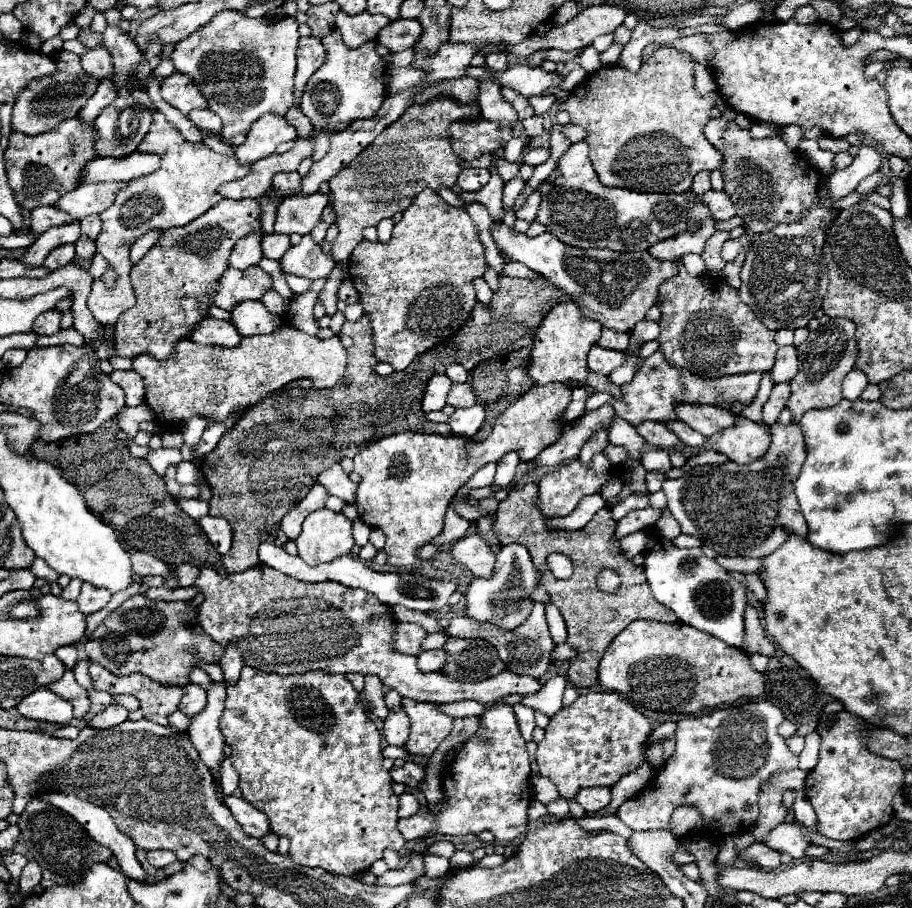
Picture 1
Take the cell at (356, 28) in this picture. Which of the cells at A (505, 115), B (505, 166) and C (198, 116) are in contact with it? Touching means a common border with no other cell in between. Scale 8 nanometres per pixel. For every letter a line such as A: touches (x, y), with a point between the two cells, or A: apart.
A: apart
B: apart
C: apart

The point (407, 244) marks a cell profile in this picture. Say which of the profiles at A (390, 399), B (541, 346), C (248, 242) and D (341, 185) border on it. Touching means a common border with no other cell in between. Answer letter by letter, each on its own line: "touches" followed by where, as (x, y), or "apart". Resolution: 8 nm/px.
A: touches (439, 342)
B: apart
C: apart
D: touches (418, 192)

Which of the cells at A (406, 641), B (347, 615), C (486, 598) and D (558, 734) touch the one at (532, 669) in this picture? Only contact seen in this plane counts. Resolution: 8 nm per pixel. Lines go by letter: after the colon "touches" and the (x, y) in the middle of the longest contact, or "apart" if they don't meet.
A: apart
B: touches (521, 674)
C: touches (494, 622)
D: apart

